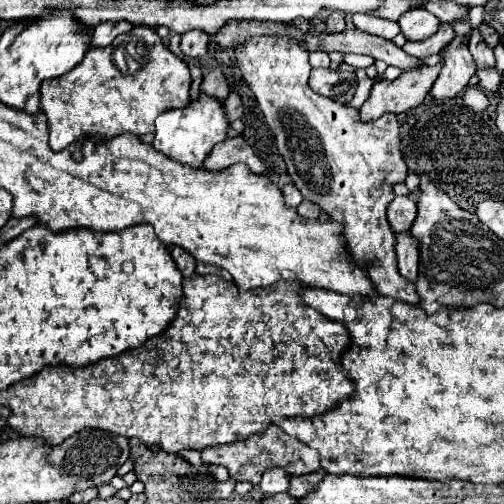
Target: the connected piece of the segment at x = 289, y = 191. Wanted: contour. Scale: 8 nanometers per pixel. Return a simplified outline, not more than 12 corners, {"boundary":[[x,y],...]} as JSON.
{"boundary":[[292,183],[282,189],[286,207],[298,207],[302,195]]}

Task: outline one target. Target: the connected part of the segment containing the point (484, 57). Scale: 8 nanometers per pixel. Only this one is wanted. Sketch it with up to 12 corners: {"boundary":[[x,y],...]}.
{"boundary":[[478,27],[472,29],[470,53],[478,67],[496,65]]}

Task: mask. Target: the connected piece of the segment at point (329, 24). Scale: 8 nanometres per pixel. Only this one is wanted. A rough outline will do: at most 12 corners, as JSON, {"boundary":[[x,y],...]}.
{"boundary":[[338,11],[328,17],[326,31],[340,33],[346,25]]}

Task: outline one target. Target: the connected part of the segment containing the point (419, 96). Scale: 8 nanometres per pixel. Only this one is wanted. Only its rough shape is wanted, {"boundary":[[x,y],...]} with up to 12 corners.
{"boundary":[[440,63],[376,81],[360,121],[418,107]]}

